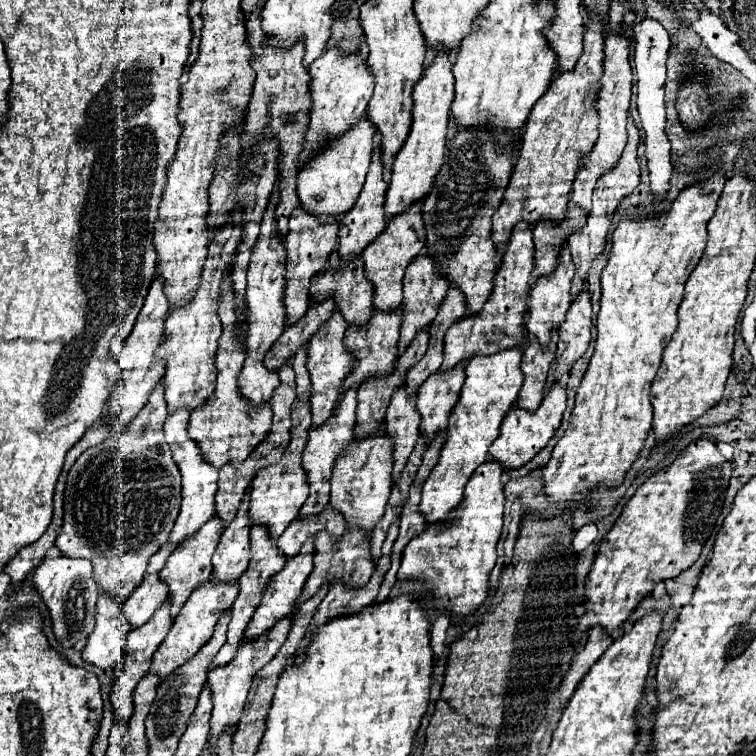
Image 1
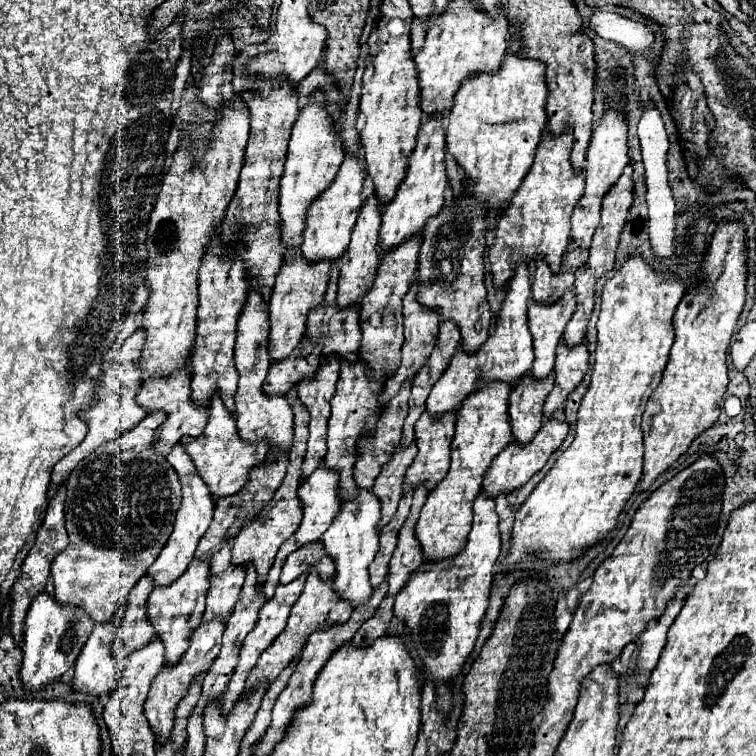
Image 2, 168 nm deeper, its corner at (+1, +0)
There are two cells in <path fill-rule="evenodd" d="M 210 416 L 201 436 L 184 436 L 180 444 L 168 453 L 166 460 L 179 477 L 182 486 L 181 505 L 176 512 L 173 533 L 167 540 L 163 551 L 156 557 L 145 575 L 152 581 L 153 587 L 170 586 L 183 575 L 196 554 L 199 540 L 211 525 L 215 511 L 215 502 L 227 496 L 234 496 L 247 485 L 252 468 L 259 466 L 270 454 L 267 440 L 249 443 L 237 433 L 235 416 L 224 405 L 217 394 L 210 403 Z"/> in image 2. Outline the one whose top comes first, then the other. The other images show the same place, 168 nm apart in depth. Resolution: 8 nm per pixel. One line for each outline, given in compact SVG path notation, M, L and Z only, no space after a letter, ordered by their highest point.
M217 394L212 397L210 403L210 416L201 436L191 438L184 436L180 444L193 461L197 474L203 479L203 483L209 487L210 496L217 501L227 496L234 496L244 485L247 485L252 468L259 466L270 454L267 440L258 440L257 443L249 443L241 439L237 433L235 416L224 405L222 397Z
M182 444L175 445L171 453L166 456L166 460L169 461L179 477L179 483L182 486L181 505L176 512L176 521L170 539L167 540L163 551L156 557L155 562L145 572L145 575L151 579L153 587L170 586L174 580L179 579L179 576L187 571L189 564L195 557L199 540L211 525L215 511L215 501L211 499L209 487L197 474L197 469Z

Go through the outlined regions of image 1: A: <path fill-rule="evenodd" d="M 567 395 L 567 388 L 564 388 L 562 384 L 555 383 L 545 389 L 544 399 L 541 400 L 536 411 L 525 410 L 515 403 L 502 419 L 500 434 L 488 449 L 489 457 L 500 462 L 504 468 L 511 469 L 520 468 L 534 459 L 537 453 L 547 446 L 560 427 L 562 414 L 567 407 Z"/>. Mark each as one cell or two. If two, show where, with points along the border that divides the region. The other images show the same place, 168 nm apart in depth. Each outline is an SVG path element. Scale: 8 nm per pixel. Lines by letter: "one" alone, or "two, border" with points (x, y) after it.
A: one

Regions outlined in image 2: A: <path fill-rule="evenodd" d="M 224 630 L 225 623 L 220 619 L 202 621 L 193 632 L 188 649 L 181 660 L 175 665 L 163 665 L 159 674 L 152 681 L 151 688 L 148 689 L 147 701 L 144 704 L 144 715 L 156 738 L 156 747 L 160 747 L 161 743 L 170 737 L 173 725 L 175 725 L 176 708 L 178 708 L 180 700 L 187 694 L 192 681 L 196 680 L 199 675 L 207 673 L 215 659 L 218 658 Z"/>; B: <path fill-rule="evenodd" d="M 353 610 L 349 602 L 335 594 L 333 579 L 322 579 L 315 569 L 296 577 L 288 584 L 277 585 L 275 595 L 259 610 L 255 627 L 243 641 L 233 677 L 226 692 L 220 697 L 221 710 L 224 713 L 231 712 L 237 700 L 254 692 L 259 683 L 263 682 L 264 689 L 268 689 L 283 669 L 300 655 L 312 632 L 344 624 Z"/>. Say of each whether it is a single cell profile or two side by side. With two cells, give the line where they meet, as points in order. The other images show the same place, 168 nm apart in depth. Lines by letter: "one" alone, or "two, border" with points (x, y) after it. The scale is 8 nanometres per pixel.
A: one
B: two, border (308, 573), (285, 626), (260, 654), (245, 678), (241, 695)

